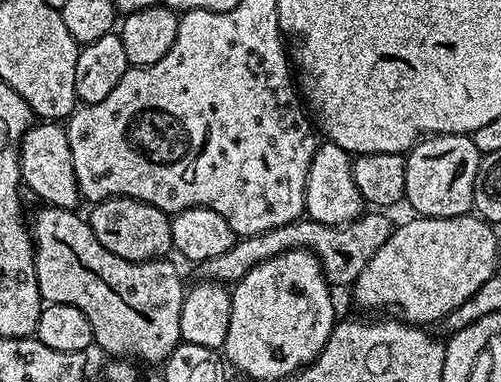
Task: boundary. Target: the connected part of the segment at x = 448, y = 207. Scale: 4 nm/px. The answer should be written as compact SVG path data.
M430 135L421 138L416 146L407 152L404 168L406 169L406 189L404 197L407 206L412 206L417 216L425 219L445 219L467 215L473 210L474 177L478 173L481 161L480 150L474 145L471 135Z

